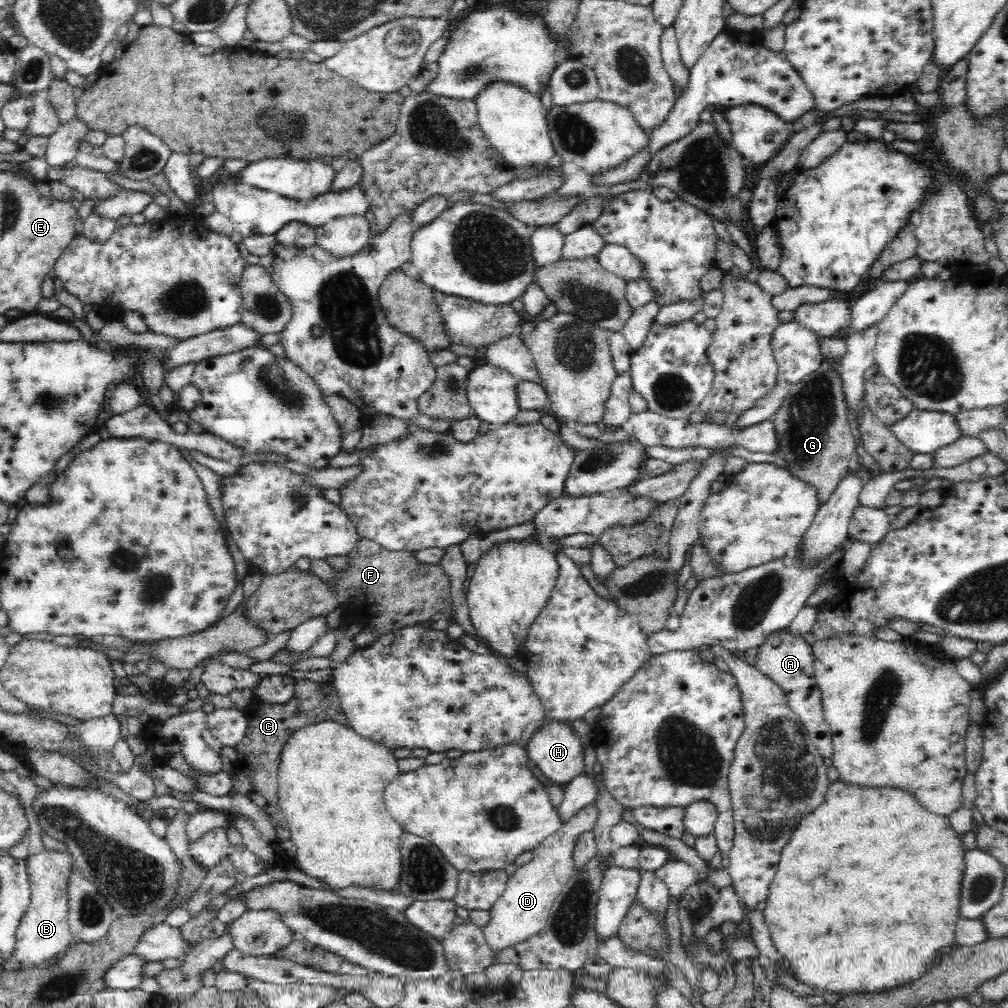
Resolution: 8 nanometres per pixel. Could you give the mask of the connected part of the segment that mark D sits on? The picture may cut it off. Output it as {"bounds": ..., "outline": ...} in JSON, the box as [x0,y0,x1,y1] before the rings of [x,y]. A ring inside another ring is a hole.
{"bounds":[480,802,599,953],"outline":[[[594,802],[580,808],[567,823],[536,846],[534,859],[530,863],[518,868],[514,876],[510,876],[502,896],[488,911],[491,915],[488,925],[480,927],[492,953],[528,940],[547,925],[556,897],[575,874],[573,853],[576,844],[580,836],[593,830],[598,815],[599,808]]]}

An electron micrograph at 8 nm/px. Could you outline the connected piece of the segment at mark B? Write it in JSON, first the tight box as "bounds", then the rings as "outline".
{"bounds":[13,848,77,968],"outline":[[[46,848],[39,854],[29,855],[25,862],[31,887],[31,902],[15,932],[17,941],[13,954],[24,968],[32,968],[42,966],[45,960],[55,958],[58,952],[62,953],[68,944],[76,941],[68,921],[68,882],[77,869],[77,864],[70,850],[57,852]]]}

